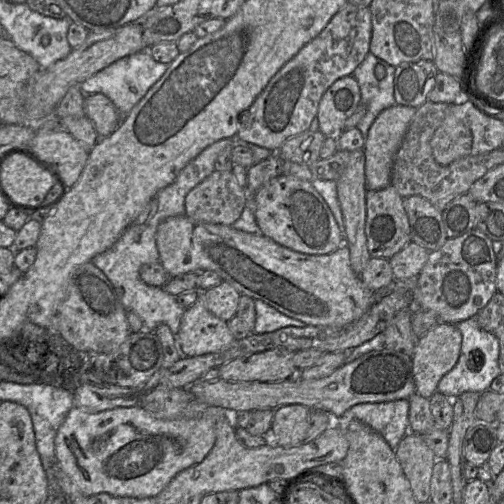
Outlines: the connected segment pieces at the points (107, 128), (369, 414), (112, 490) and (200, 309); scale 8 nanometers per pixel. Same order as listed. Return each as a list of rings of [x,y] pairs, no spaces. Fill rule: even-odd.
[[[101,93],[86,95],[84,111],[100,138],[111,135],[122,122],[122,117],[113,102]]]
[[[409,400],[359,403],[352,406],[345,418],[353,418],[379,433],[396,451],[402,438],[409,432]]]
[[[74,406],[60,425],[55,440],[55,455],[60,468],[85,496],[106,493],[116,497],[156,497],[181,471],[199,464],[215,444],[213,419],[160,419],[141,406],[119,407],[88,412]]]
[[[202,292],[198,300],[186,308],[176,339],[179,351],[187,357],[219,352],[235,340],[227,322],[206,308]]]

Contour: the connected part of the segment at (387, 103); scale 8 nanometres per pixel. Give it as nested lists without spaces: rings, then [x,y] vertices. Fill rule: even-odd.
[[[368,52],[362,63],[352,73],[360,88],[361,103],[367,108],[366,114],[356,126],[361,131],[364,141],[376,117],[384,109],[397,104],[394,98],[395,68]],[[377,64],[382,65],[386,71],[382,80],[378,80],[374,74]]]

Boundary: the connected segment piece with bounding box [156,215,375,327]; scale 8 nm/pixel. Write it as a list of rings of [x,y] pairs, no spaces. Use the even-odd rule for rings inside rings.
[[[183,215],[169,217],[159,224],[156,232],[156,246],[160,255],[160,262],[170,277],[176,277],[189,272],[203,272],[205,270],[215,271],[223,279],[223,281],[231,284],[241,295],[249,296],[254,300],[261,300],[282,314],[302,321],[306,325],[337,327],[344,326],[359,319],[373,304],[373,292],[375,291],[366,289],[363,286],[360,277],[353,271],[350,264],[349,249],[345,243],[343,243],[341,247],[330,254],[308,255],[286,248],[262,234],[251,234],[234,229],[232,226],[226,226],[222,224],[197,222],[190,219],[186,215]]]

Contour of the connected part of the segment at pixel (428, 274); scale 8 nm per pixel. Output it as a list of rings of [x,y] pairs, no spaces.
[[[480,230],[448,238],[440,249],[429,252],[426,264],[414,279],[410,312],[433,311],[442,323],[453,324],[475,316],[497,292],[497,264],[492,240]]]

